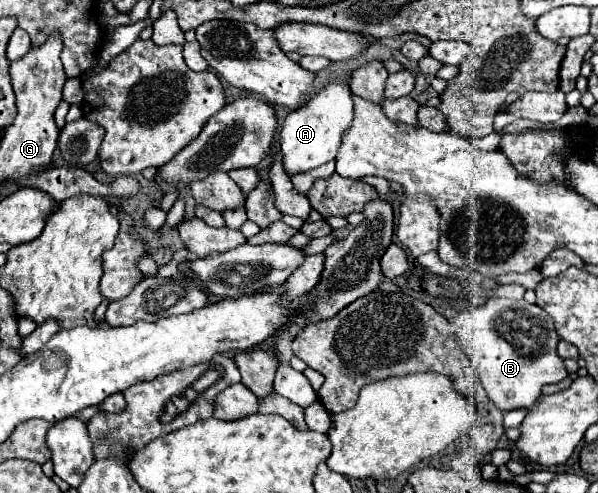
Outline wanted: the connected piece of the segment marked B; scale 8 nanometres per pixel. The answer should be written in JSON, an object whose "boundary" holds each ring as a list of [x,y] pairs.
{"boundary":[[[491,297],[483,307],[461,311],[453,323],[463,351],[479,369],[487,397],[499,411],[533,409],[543,385],[567,377],[563,359],[557,353],[559,335],[551,317],[539,305]]]}

